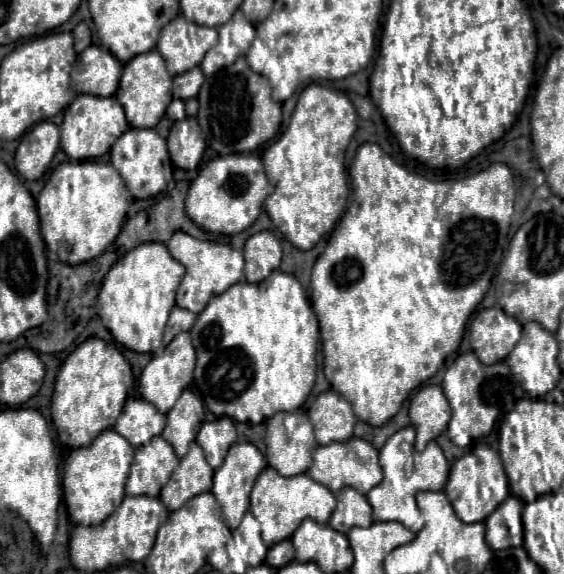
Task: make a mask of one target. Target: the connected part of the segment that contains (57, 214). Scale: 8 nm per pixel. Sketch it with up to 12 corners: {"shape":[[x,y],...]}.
{"shape":[[103,162],[59,164],[41,236],[83,264],[121,232],[131,194]]}

